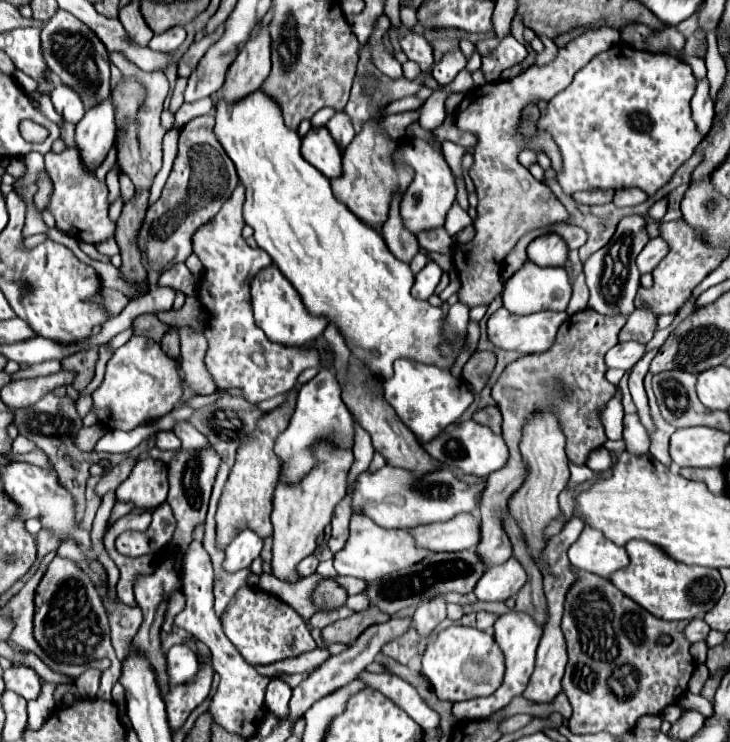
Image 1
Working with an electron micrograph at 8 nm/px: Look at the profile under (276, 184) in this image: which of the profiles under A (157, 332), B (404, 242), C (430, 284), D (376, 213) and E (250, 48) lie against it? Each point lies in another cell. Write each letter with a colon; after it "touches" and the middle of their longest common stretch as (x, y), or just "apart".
A: apart
B: touches (391, 251)
C: touches (412, 294)
D: touches (350, 209)
E: touches (238, 100)

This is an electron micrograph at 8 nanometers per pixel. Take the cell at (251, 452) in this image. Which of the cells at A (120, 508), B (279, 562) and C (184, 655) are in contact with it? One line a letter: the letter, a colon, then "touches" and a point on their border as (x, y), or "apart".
A: apart
B: touches (272, 508)
C: apart

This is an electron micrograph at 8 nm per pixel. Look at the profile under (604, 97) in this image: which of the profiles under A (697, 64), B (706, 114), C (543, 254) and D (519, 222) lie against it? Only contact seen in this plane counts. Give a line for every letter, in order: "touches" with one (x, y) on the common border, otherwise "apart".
A: touches (688, 65)
B: touches (691, 113)
C: apart
D: touches (582, 67)

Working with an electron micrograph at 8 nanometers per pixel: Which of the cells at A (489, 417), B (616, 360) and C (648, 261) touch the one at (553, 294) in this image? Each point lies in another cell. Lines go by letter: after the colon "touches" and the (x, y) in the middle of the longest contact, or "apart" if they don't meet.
A: apart
B: apart
C: apart

